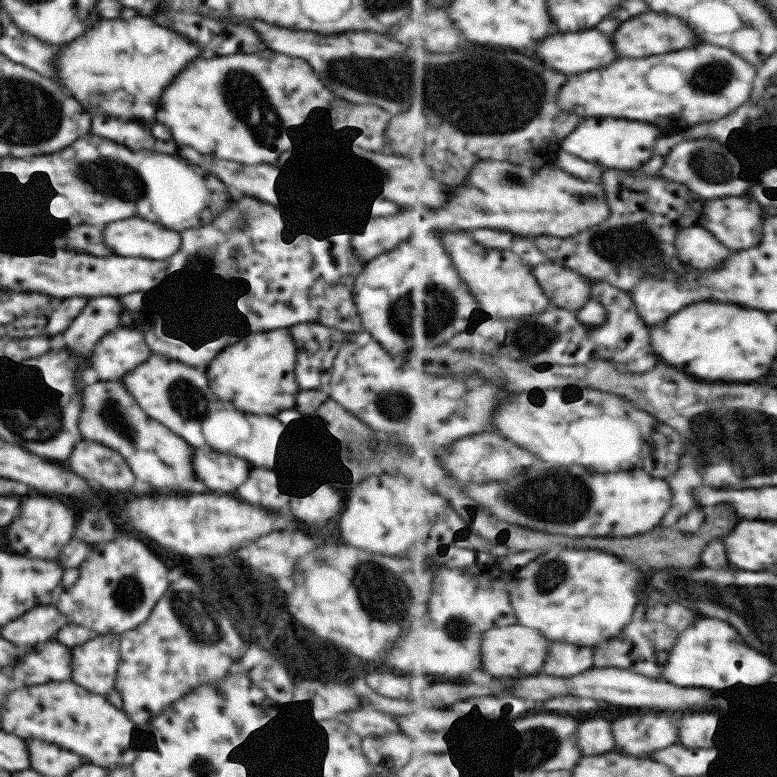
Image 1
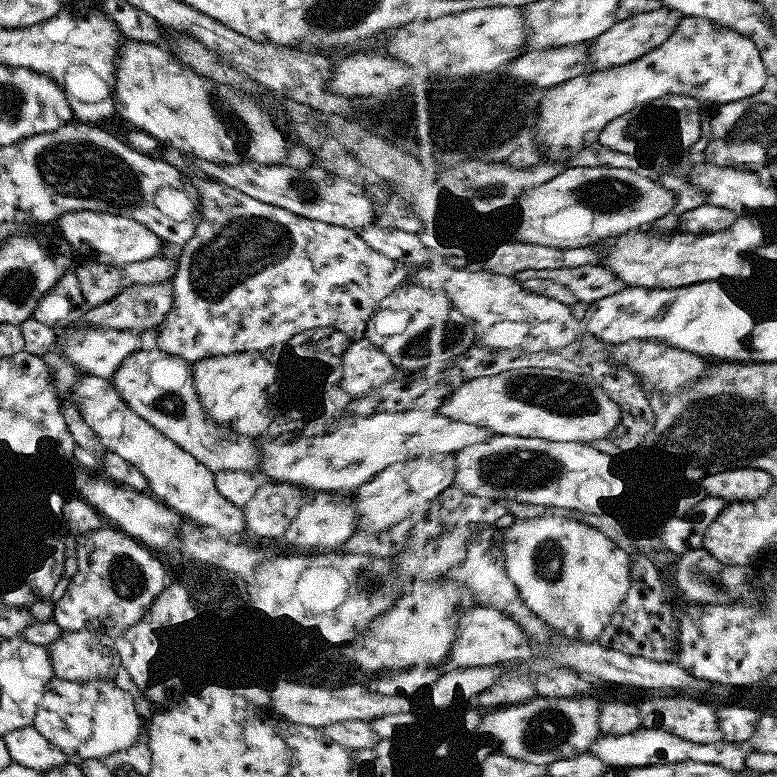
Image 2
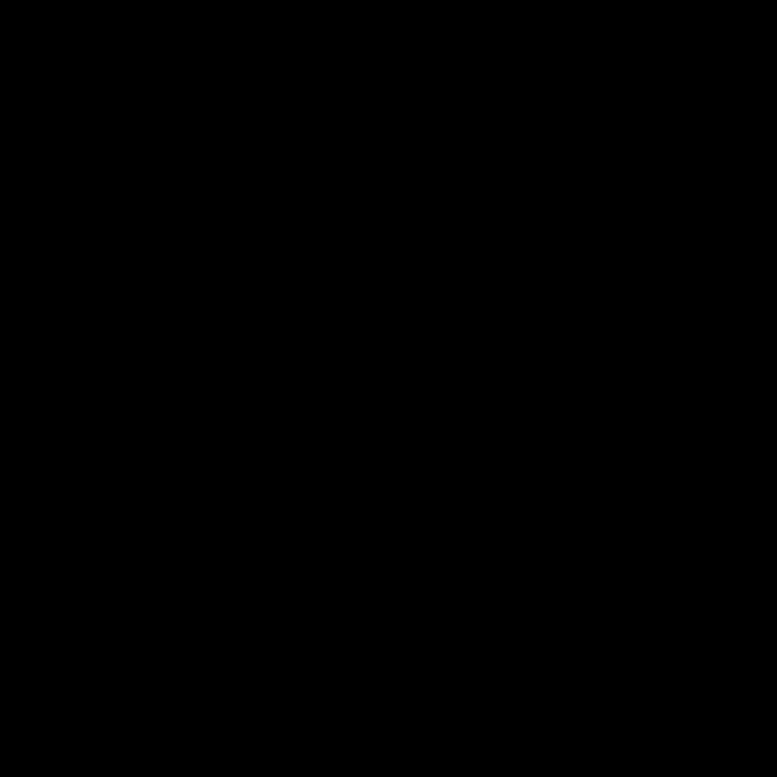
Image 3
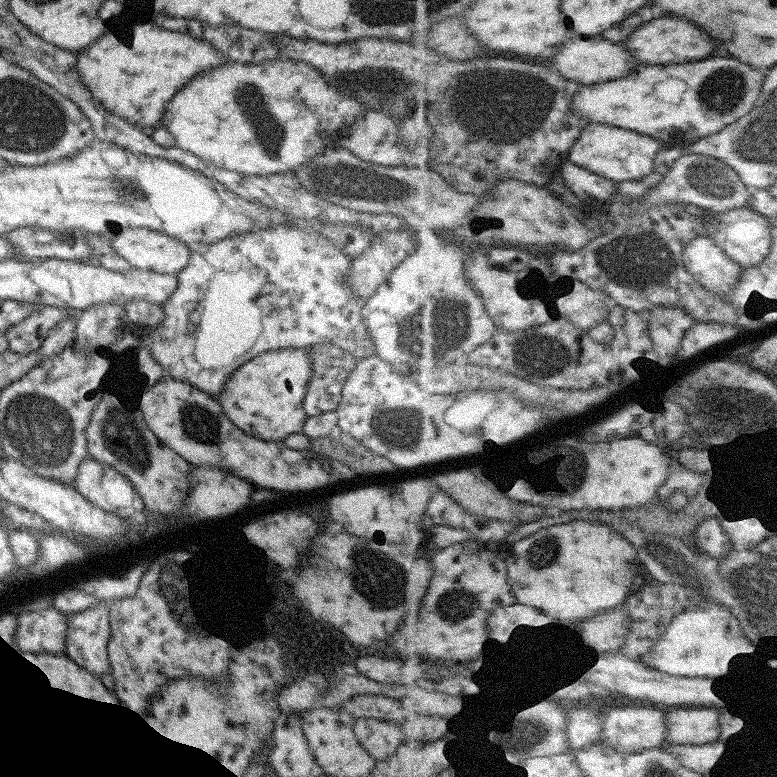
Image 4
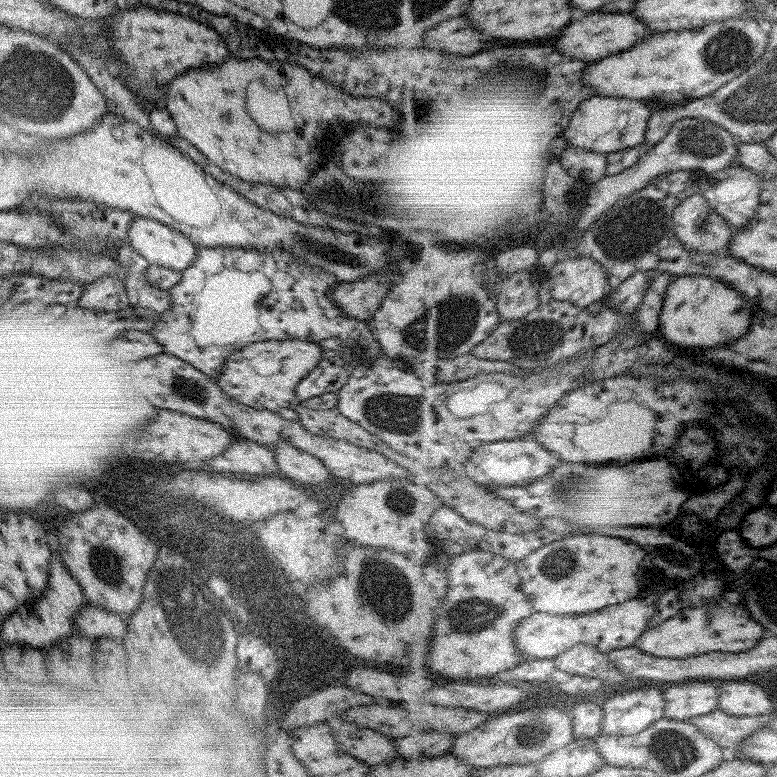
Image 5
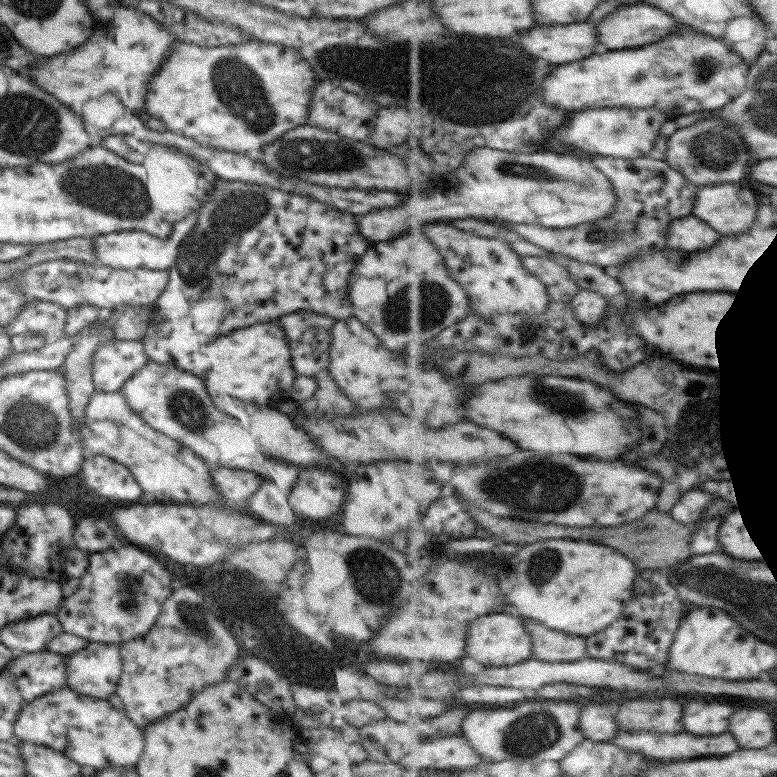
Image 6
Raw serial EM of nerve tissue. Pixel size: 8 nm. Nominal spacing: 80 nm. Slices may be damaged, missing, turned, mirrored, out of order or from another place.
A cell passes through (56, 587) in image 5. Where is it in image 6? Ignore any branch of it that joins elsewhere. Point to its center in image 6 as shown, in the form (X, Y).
(32, 634)

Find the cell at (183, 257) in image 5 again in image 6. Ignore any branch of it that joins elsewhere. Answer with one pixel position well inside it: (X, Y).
(121, 250)

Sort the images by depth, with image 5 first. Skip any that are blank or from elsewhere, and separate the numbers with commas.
5, 4, 1, 6, 2

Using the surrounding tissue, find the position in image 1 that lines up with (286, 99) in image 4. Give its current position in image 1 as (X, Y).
(283, 91)

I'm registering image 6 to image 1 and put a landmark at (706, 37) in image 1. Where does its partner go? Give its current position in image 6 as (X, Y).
(702, 26)

